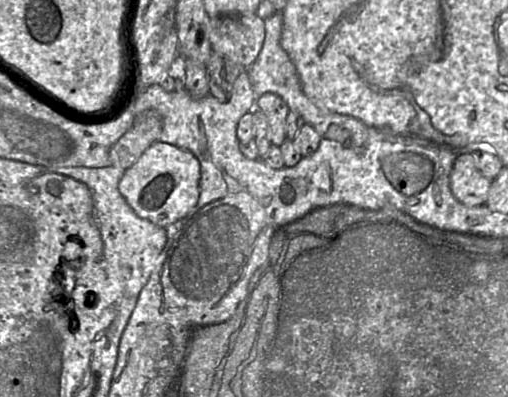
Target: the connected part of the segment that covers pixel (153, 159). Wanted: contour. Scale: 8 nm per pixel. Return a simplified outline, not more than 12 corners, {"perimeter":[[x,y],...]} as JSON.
{"perimeter":[[157,141],[118,189],[165,228],[196,206],[200,163]]}

